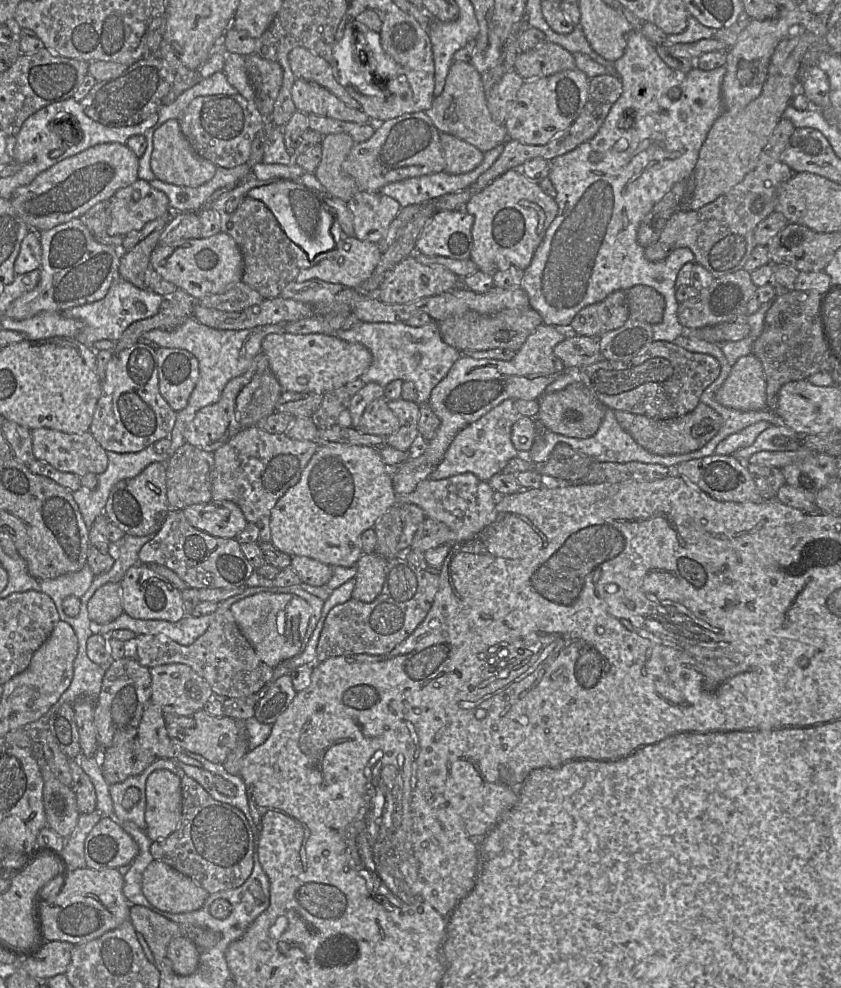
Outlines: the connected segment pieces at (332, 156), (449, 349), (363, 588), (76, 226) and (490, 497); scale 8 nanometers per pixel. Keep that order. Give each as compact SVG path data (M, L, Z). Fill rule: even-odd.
M346 133L328 134L321 141L321 160L314 174L332 196L348 202L358 191L355 180L342 171L342 163L355 142Z
M311 316L284 325L289 334L330 334L350 343L364 345L372 354L370 367L359 378L364 384L375 382L386 387L394 380L413 382L417 391L416 403L428 404L434 387L447 375L453 364L461 357L461 351L445 343L441 337L438 322L431 321L420 327L406 323L363 323L351 330L329 332L323 316ZM421 357L421 358L419 358Z
M362 554L356 563L352 598L370 603L381 593L385 581L387 559L376 554Z
M79 218L38 235L42 249L39 283L34 289L15 299L4 316L23 320L41 312L62 312L97 302L106 296L113 280L119 277L120 259L125 254L121 245L113 248L97 242Z
M463 473L441 480L427 478L419 482L411 493L396 494L396 505L415 504L424 511L426 518L446 524L453 533L453 545L472 539L489 524L498 496L488 482L472 473Z

